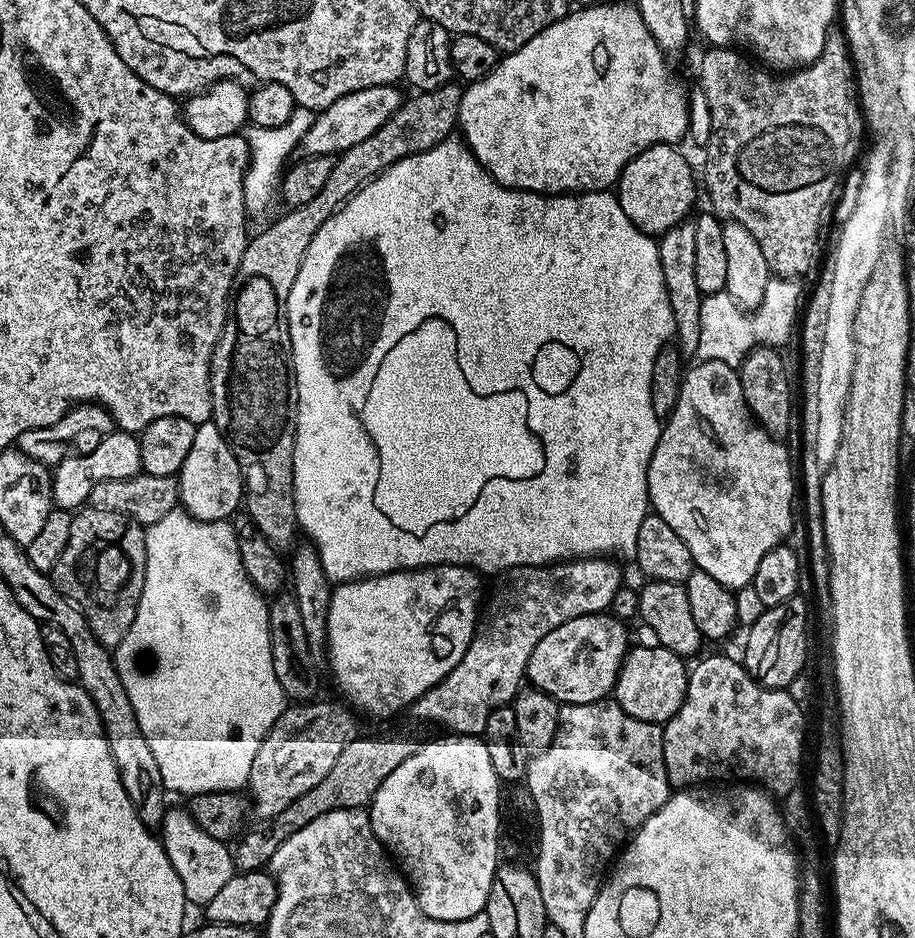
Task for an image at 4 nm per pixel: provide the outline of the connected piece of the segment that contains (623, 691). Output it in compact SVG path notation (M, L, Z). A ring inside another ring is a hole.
M659 646L651 647L633 647L625 656L624 665L621 666L616 679L614 703L623 712L630 714L630 718L663 726L670 718L674 718L674 714L678 714L686 698L690 668L678 654Z

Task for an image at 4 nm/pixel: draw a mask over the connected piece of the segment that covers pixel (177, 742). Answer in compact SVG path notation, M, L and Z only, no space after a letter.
M175 510L148 526L144 541L146 578L142 586L142 598L138 602L134 622L130 622L130 630L126 630L126 638L122 638L122 642L114 650L116 669L122 678L122 686L126 686L126 694L130 694L130 706L134 706L134 714L138 714L138 726L142 726L142 734L146 734L150 750L154 750L158 770L162 770L162 782L169 793L181 792L181 797L187 798L207 792L235 792L243 789L250 778L250 768L257 757L259 746L286 707L284 691L282 686L278 686L278 678L274 674L274 658L270 658L268 604L261 592L252 585L242 566L236 529L228 520L199 521L186 511Z

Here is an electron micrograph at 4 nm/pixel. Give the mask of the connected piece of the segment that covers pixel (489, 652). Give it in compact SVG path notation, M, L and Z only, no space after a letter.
M585 556L574 560L565 560L554 564L545 564L538 568L509 568L499 577L500 585L492 592L488 600L488 609L483 609L479 617L476 633L472 636L466 654L462 654L462 662L450 670L450 674L441 684L426 690L422 698L418 698L411 706L411 715L420 720L429 720L432 724L441 724L444 730L462 736L479 737L486 726L486 718L496 708L511 705L517 692L526 680L530 654L550 630L562 626L562 622L570 622L570 618L589 616L595 612L611 609L614 594L622 586L620 568L615 559L604 556Z

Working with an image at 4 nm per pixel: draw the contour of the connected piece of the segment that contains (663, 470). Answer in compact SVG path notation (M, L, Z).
M701 360L694 364L693 368L689 367L684 373L684 381L680 383L680 397L676 403L676 409L673 410L667 423L661 427L658 446L650 458L648 498L655 515L661 516L666 522L666 526L670 526L670 530L674 530L674 534L678 534L678 538L682 538L682 542L686 542L692 555L692 563L699 571L710 574L710 578L714 578L719 584L727 588L733 590L747 589L758 570L758 562L762 562L762 558L766 558L770 549L777 548L779 544L783 544L789 539L787 537L788 531L792 528L792 495L795 492L797 495L798 492L797 481L792 481L792 462L794 460L789 455L787 447L777 437L772 436L765 428L761 428L757 424L752 412L748 409L746 398L742 394L742 382L737 369L727 365L726 362L716 360Z

